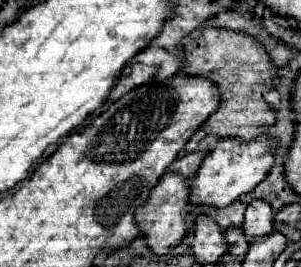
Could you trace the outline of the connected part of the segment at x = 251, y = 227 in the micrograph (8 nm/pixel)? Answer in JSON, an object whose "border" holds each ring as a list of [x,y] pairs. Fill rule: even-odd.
{"border":[[[255,199],[247,205],[243,229],[249,239],[269,235],[273,231],[273,209],[265,203],[265,199]]]}

